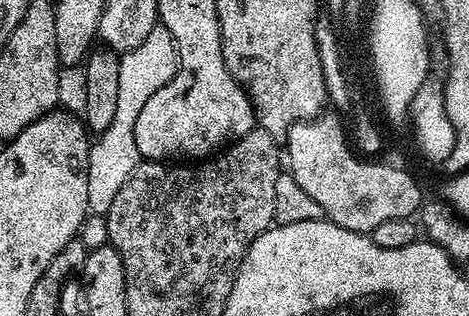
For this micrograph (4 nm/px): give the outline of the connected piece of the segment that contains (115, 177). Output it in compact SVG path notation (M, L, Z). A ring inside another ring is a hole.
M161 24L152 28L136 48L125 51L119 57L120 64L120 93L116 103L116 112L112 115L112 124L103 134L93 139L90 147L90 163L88 164L88 211L90 214L105 215L108 208L112 208L112 200L116 200L116 192L124 188L124 184L132 176L132 172L138 166L140 155L136 148L136 116L148 99L178 70L178 53L176 44Z

